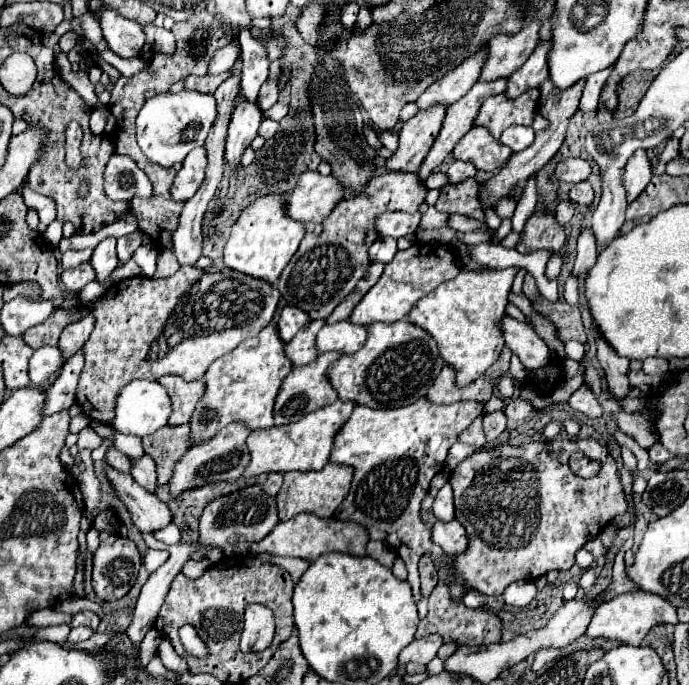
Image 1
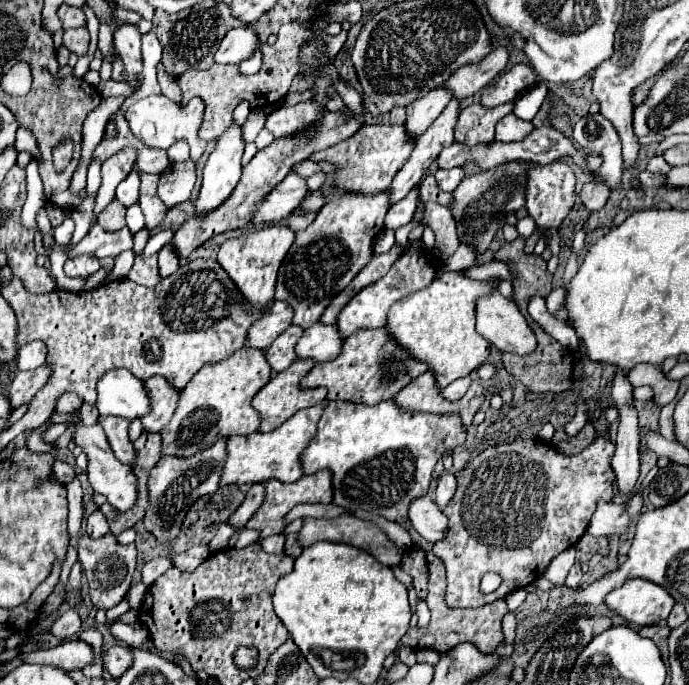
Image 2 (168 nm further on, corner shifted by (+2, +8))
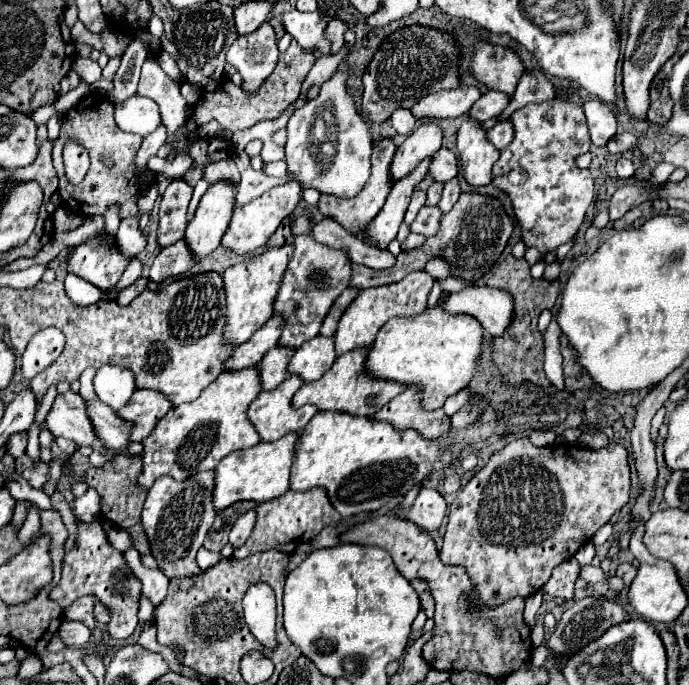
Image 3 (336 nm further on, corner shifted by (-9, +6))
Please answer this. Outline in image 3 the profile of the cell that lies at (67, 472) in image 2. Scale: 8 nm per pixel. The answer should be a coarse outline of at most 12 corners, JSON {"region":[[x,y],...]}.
{"region":[[30,505],[18,541],[26,543],[40,531],[40,509]]}

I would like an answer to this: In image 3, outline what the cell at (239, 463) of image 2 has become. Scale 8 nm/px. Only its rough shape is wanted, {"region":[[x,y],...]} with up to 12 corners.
{"region":[[298,433],[226,455],[216,511],[290,489]]}

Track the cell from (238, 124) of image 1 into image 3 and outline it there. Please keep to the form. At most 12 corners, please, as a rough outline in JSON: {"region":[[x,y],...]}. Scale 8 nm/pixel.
{"region":[[234,181],[202,195],[184,233],[198,259],[220,245],[236,209]]}

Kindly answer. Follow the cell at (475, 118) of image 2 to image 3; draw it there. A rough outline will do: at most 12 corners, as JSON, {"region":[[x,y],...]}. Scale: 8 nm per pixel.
{"region":[[466,117],[458,131],[464,177],[488,185],[500,151],[480,121]]}

